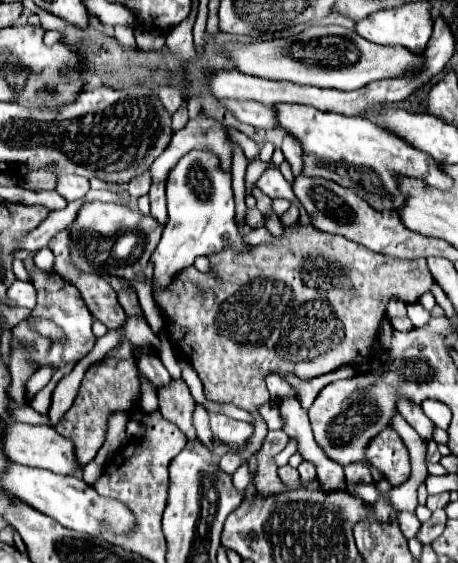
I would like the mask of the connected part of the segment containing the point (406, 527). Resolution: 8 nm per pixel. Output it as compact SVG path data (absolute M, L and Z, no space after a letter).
M400 513L398 523L400 523L400 531L404 533L406 539L412 539L420 529L420 521L414 513Z

